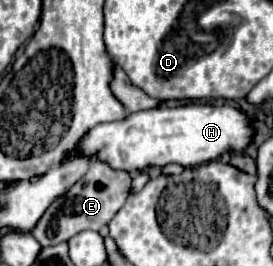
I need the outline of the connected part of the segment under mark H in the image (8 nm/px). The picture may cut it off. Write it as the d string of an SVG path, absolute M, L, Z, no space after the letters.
M187 105L187 107L155 107L147 111L135 111L129 113L121 121L111 123L99 123L93 129L89 129L77 147L77 155L87 157L91 161L103 161L111 169L119 171L145 171L149 167L165 167L167 163L179 163L183 167L195 167L201 163L209 163L213 159L219 159L229 149L233 151L245 151L253 137L253 129L247 123L247 115L231 105Z

